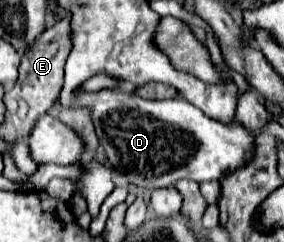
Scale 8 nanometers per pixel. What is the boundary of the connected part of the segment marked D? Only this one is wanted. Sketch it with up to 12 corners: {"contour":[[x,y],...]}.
{"contour":[[76,97],[140,189],[220,181],[254,133],[182,97]]}

